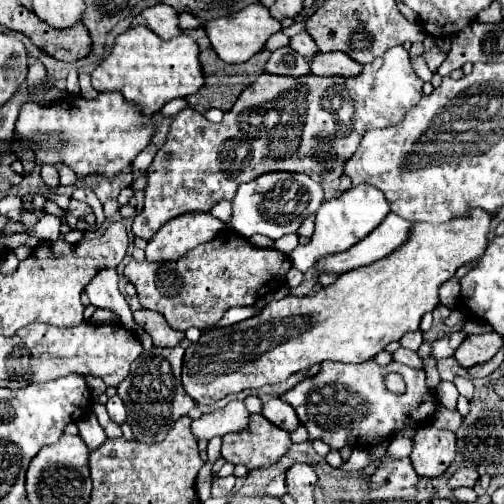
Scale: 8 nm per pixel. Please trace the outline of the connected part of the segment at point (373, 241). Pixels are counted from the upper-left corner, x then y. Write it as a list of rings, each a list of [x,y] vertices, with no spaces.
[[[389,212],[385,220],[373,230],[373,236],[367,236],[365,240],[357,242],[349,252],[341,252],[337,256],[329,256],[327,260],[319,260],[317,270],[343,274],[343,272],[373,264],[383,256],[389,256],[391,252],[395,252],[399,246],[403,246],[403,242],[411,234],[409,228],[413,228],[413,222]]]

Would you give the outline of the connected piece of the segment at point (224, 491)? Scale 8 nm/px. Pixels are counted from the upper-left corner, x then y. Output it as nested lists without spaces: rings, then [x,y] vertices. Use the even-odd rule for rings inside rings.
[[[227,476],[227,478],[219,478],[213,482],[213,488],[211,488],[211,494],[213,496],[227,496],[235,486],[235,476]]]

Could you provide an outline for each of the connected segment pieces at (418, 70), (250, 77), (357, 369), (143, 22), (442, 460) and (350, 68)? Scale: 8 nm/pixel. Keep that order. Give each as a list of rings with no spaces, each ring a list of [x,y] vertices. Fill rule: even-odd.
[[[419,56],[419,58],[415,58],[413,62],[413,70],[415,70],[415,74],[421,78],[421,80],[425,80],[425,82],[429,82],[431,78],[433,78],[433,72],[427,68],[427,64],[425,64],[425,60],[423,60],[423,56]]]
[[[207,48],[201,52],[201,64],[203,64],[203,72],[205,72],[205,86],[193,94],[193,96],[187,96],[187,102],[191,108],[195,108],[197,112],[205,112],[209,108],[219,108],[223,112],[229,112],[235,104],[235,100],[239,98],[239,92],[243,88],[247,88],[257,76],[261,76],[265,72],[265,64],[269,60],[271,52],[269,50],[261,50],[259,54],[255,54],[251,60],[247,60],[245,64],[227,64],[223,62],[213,48]]]
[[[325,362],[321,370],[313,378],[305,378],[289,392],[281,394],[281,400],[291,404],[307,428],[311,440],[323,440],[333,450],[341,450],[343,446],[369,450],[377,444],[393,440],[401,428],[421,426],[433,420],[437,412],[437,396],[429,390],[425,382],[425,370],[415,370],[405,364],[389,364],[381,368],[379,364],[345,364],[345,362]],[[387,374],[401,374],[405,380],[405,394],[393,394],[385,388]],[[337,386],[337,388],[335,388]],[[341,386],[341,388],[339,388]],[[427,404],[427,414],[421,414],[421,406]]]
[[[157,4],[157,6],[145,8],[133,20],[131,26],[147,26],[163,40],[171,40],[173,36],[179,36],[183,32],[179,28],[179,12],[167,4]]]
[[[423,426],[413,436],[411,462],[421,478],[437,478],[455,460],[453,432],[435,426]]]
[[[329,52],[329,54],[317,54],[311,60],[311,72],[317,76],[357,76],[361,74],[363,66],[345,56],[343,52]]]

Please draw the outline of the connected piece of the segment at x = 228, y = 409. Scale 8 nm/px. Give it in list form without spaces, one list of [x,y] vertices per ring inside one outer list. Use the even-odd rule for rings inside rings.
[[[233,400],[225,408],[215,410],[213,414],[205,414],[199,420],[193,420],[193,434],[201,440],[211,440],[213,436],[225,436],[229,432],[241,432],[249,426],[249,410],[243,402]]]

